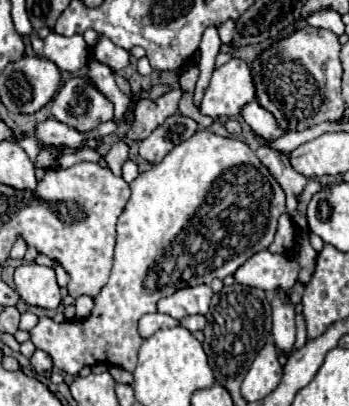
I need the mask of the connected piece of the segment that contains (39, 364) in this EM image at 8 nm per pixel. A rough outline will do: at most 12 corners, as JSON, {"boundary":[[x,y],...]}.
{"boundary":[[43,351],[31,355],[31,367],[37,373],[51,369],[51,357]]}

